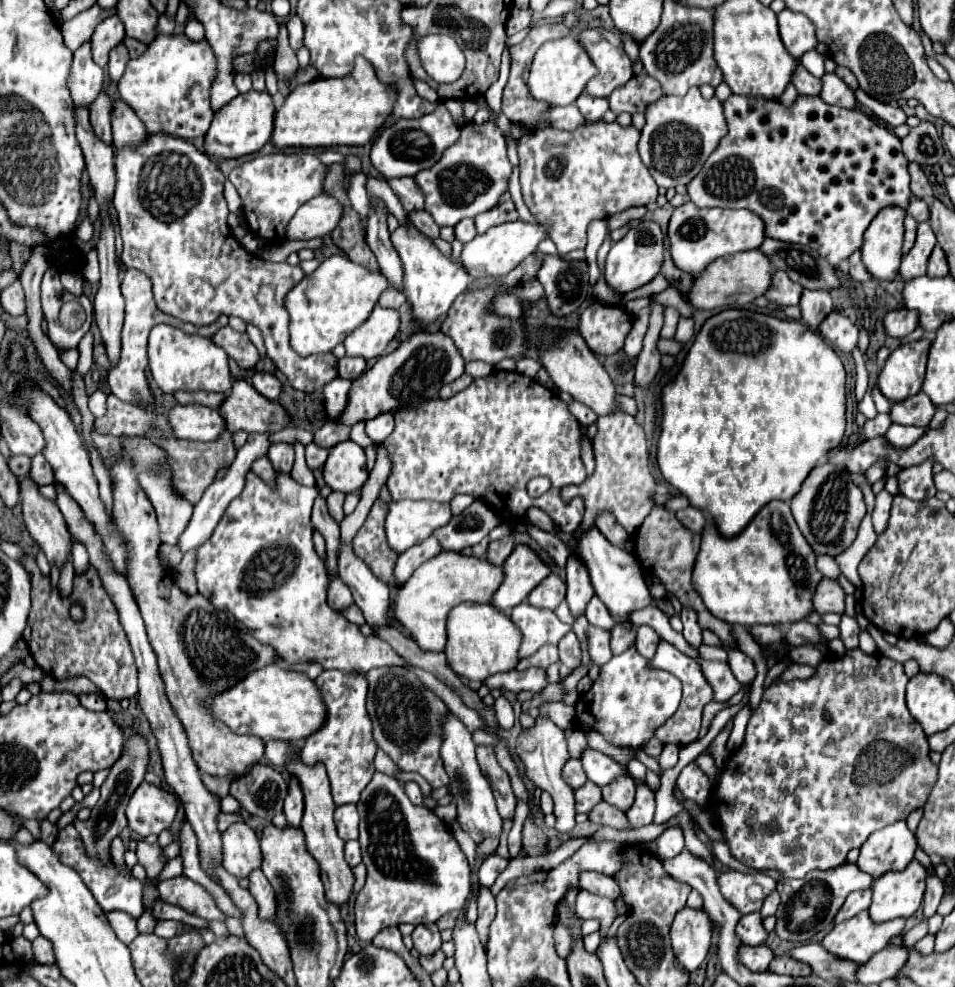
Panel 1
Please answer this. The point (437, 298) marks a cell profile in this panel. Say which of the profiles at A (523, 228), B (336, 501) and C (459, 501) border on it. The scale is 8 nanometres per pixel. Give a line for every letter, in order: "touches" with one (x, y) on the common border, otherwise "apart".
A: touches (467, 271)
B: apart
C: apart

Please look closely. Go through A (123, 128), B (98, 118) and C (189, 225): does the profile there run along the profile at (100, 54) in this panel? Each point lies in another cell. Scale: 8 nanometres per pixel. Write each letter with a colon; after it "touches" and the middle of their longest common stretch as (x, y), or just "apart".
A: apart
B: apart
C: apart

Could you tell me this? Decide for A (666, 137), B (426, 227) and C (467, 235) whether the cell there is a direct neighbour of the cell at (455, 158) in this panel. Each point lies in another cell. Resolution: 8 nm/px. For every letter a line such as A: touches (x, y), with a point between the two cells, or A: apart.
A: apart
B: touches (432, 218)
C: touches (461, 219)

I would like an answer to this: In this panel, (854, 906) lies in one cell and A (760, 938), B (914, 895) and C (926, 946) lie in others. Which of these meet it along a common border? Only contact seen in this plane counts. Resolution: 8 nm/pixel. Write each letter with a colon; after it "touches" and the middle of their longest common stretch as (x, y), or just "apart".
A: apart
B: touches (870, 899)
C: apart

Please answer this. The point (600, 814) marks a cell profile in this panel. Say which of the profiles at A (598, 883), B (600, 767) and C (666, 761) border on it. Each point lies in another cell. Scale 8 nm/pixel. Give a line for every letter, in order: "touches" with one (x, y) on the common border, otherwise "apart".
A: apart
B: apart
C: apart

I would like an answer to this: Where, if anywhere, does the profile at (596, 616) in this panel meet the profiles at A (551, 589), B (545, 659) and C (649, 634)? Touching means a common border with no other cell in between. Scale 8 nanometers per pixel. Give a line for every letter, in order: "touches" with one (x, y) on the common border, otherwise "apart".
A: apart
B: apart
C: apart

